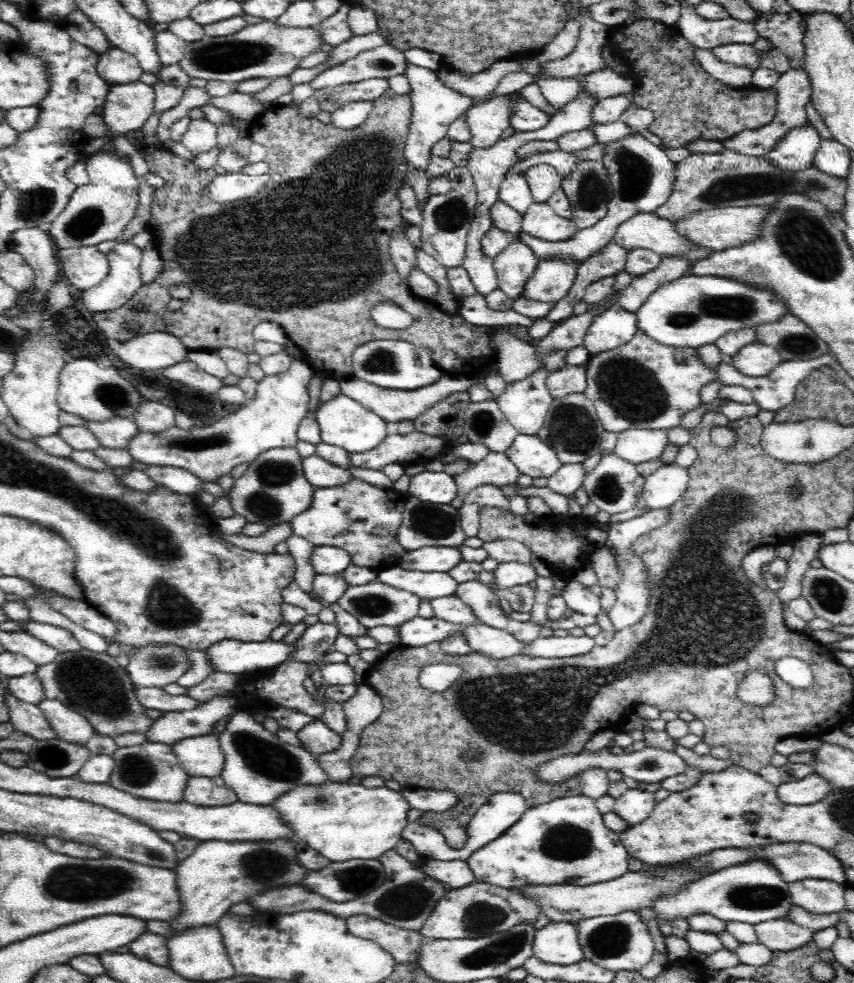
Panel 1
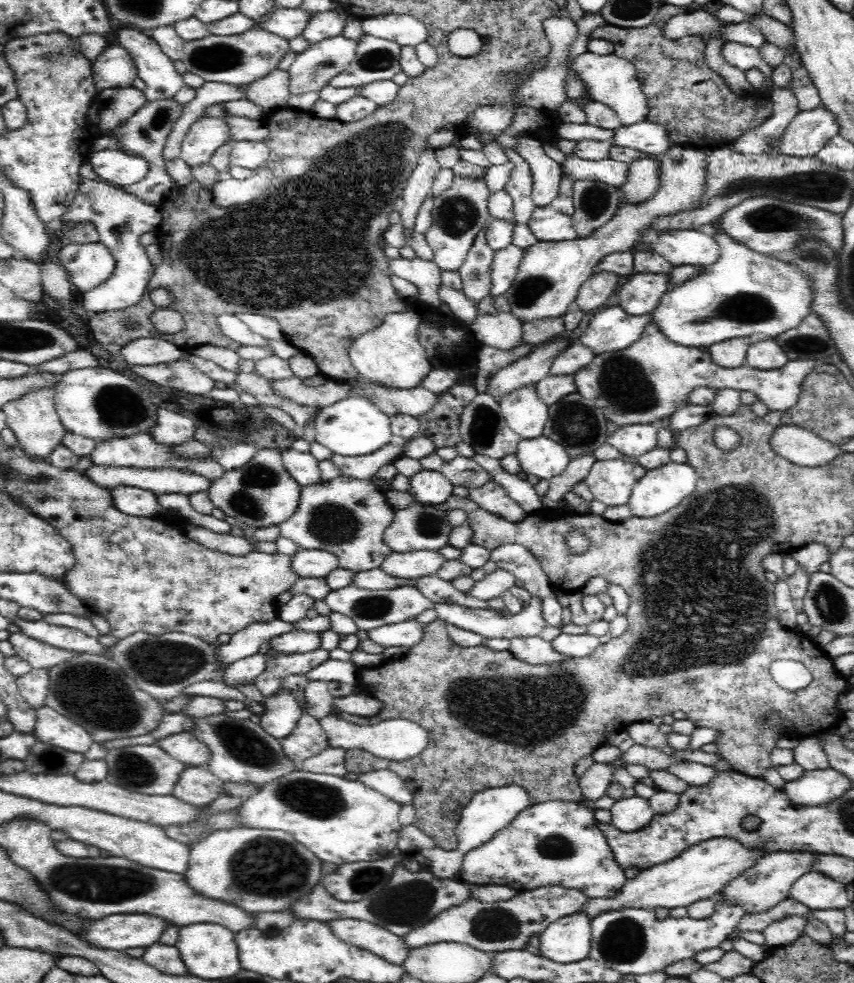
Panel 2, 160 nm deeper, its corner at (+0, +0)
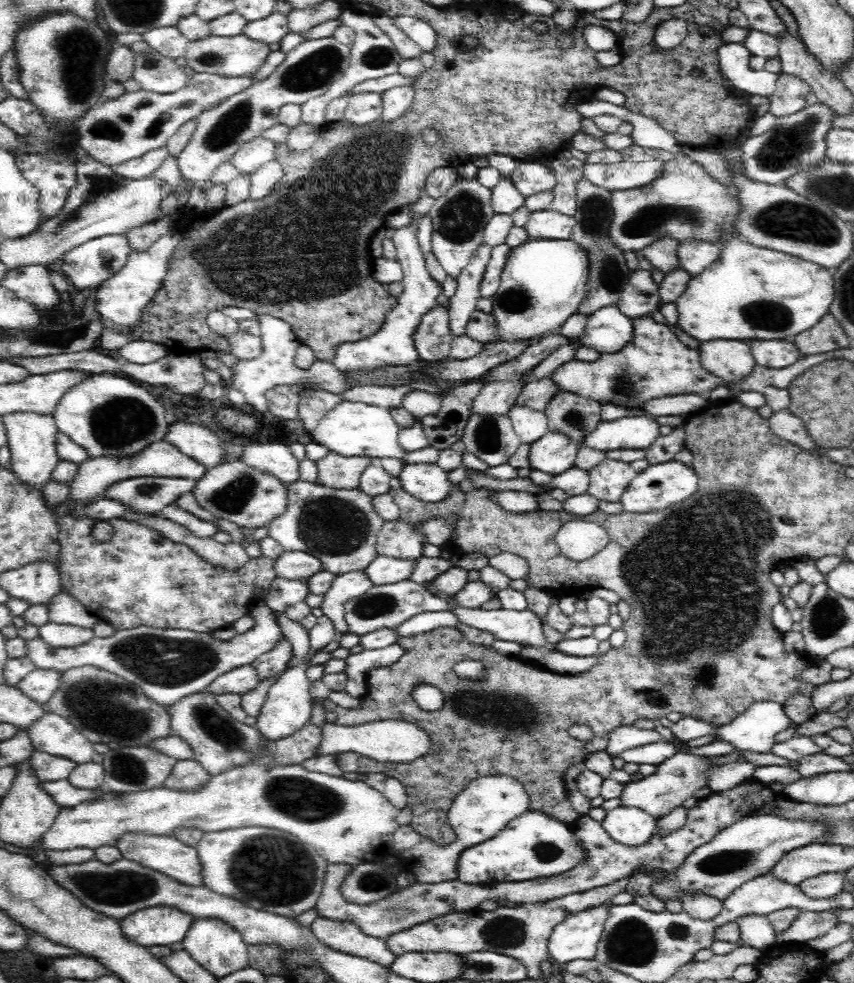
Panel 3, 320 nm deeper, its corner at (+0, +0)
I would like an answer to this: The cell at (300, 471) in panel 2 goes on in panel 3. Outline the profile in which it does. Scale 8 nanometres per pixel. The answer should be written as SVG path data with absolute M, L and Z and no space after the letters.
M280 441L266 442L266 444L244 444L242 454L237 457L237 460L246 463L248 467L278 478L284 486L300 478L298 475L299 460L292 456L290 447Z

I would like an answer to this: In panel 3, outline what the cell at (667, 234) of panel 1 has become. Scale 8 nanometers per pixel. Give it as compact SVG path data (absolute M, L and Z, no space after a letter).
M682 242L678 250L680 267L691 277L702 274L706 268L718 261L722 256L720 245L712 245L708 242Z

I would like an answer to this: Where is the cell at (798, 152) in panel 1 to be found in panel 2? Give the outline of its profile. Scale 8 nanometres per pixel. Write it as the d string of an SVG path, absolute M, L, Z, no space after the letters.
M823 104L812 110L799 110L786 127L779 152L786 156L814 156L838 134L838 121Z

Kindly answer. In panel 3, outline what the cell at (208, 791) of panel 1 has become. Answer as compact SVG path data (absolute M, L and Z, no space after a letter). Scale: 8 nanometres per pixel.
M178 760L170 770L164 787L180 791L201 790L211 776L194 760Z

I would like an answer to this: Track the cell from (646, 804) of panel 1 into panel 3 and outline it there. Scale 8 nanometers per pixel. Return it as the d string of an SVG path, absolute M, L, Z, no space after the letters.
M616 807L606 810L600 825L612 841L627 848L644 846L656 831L656 818L632 807Z

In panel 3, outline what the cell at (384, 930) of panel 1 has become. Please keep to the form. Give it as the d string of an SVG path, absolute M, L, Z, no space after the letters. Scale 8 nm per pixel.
M317 917L310 927L314 936L332 950L367 958L387 967L396 957L382 939L364 935L354 923Z

